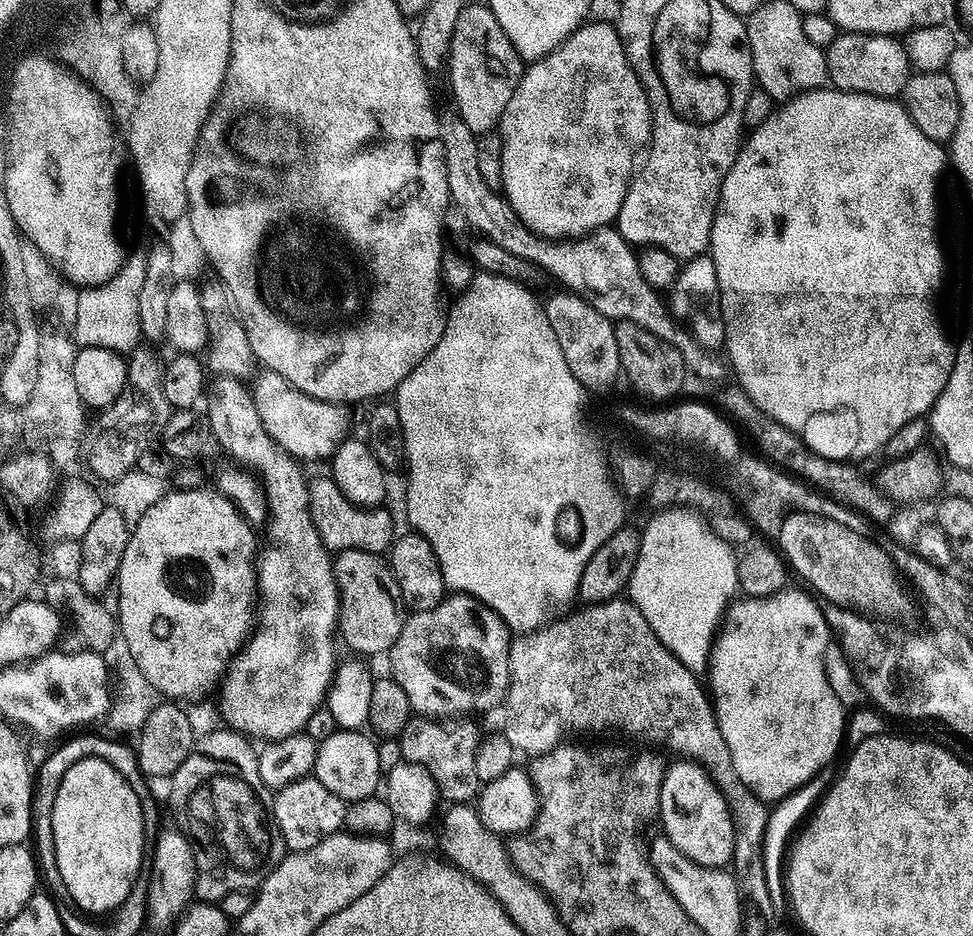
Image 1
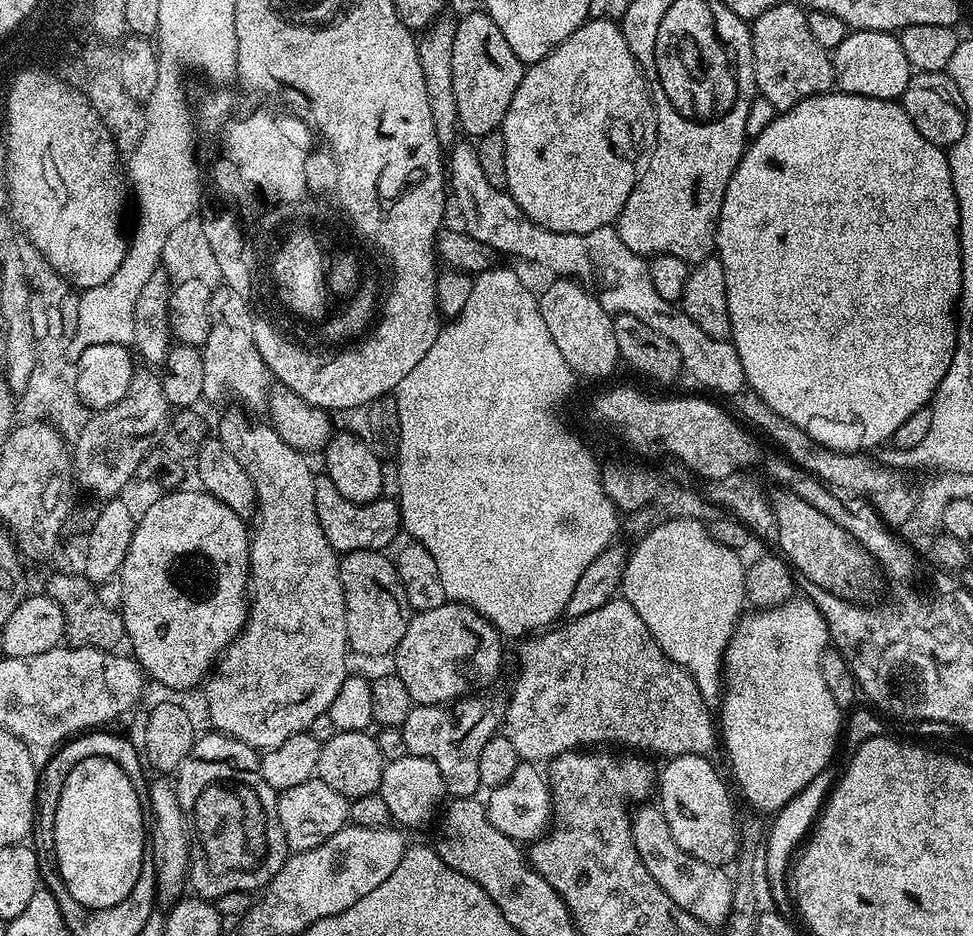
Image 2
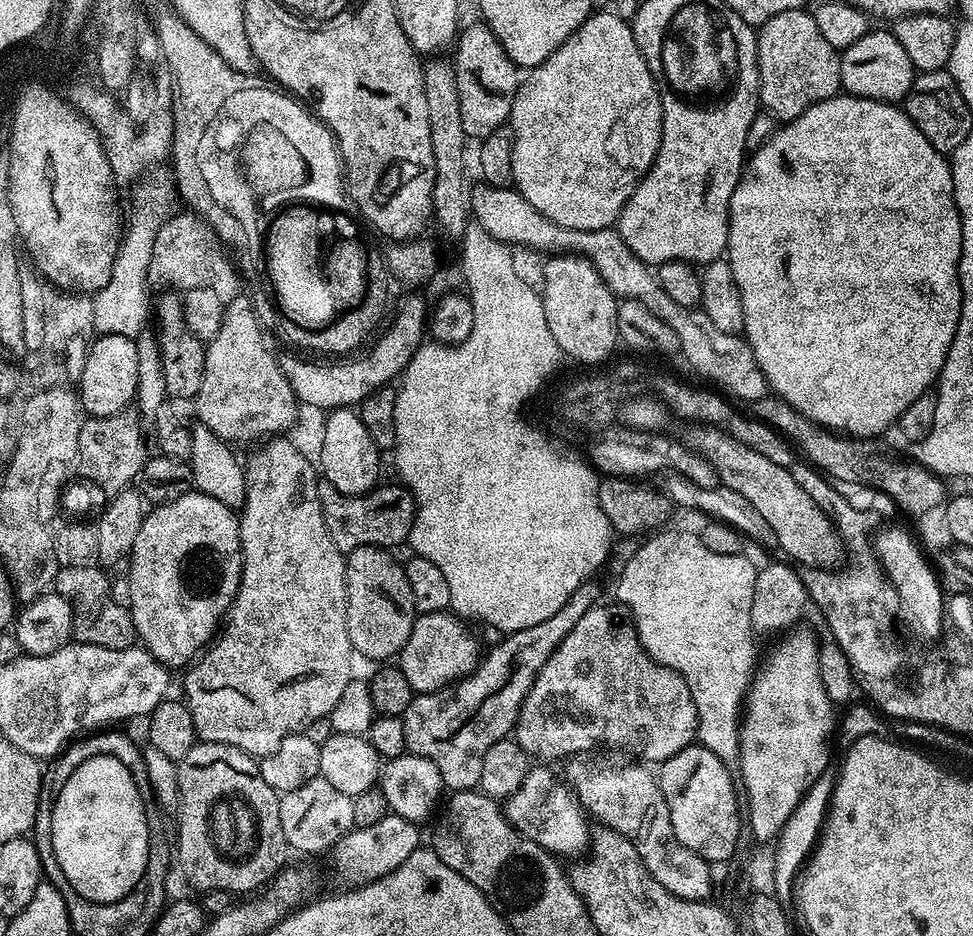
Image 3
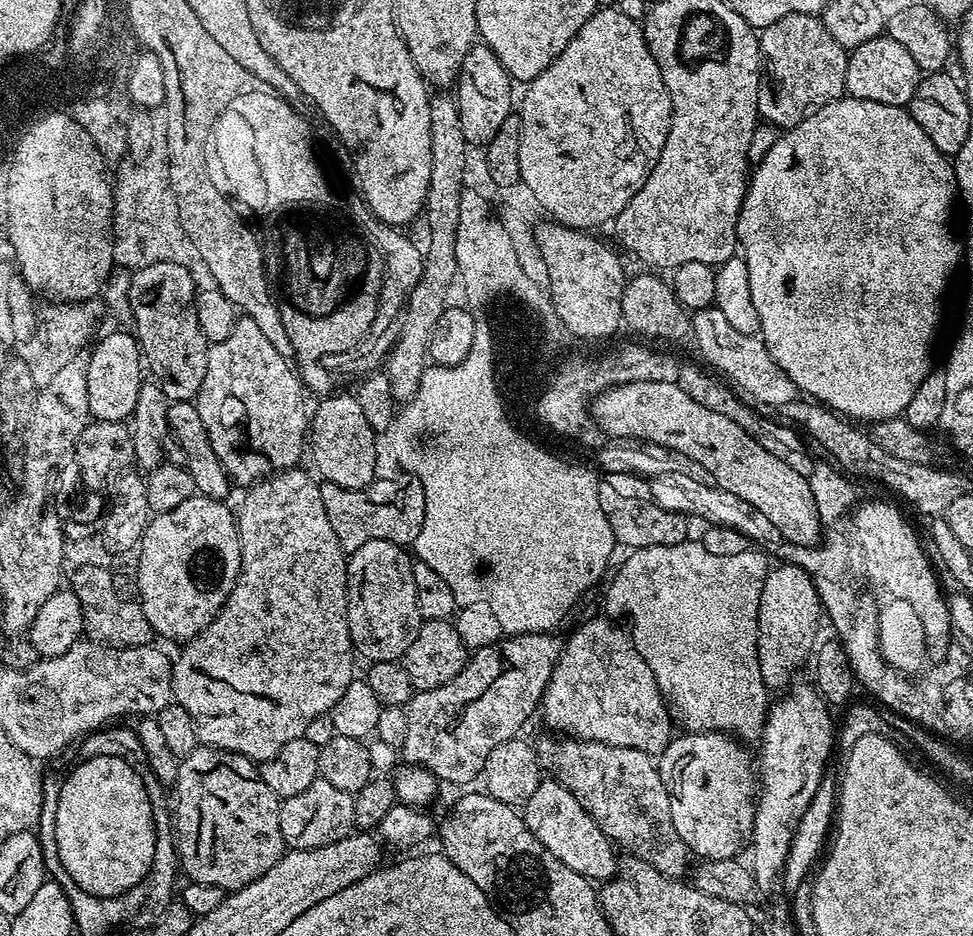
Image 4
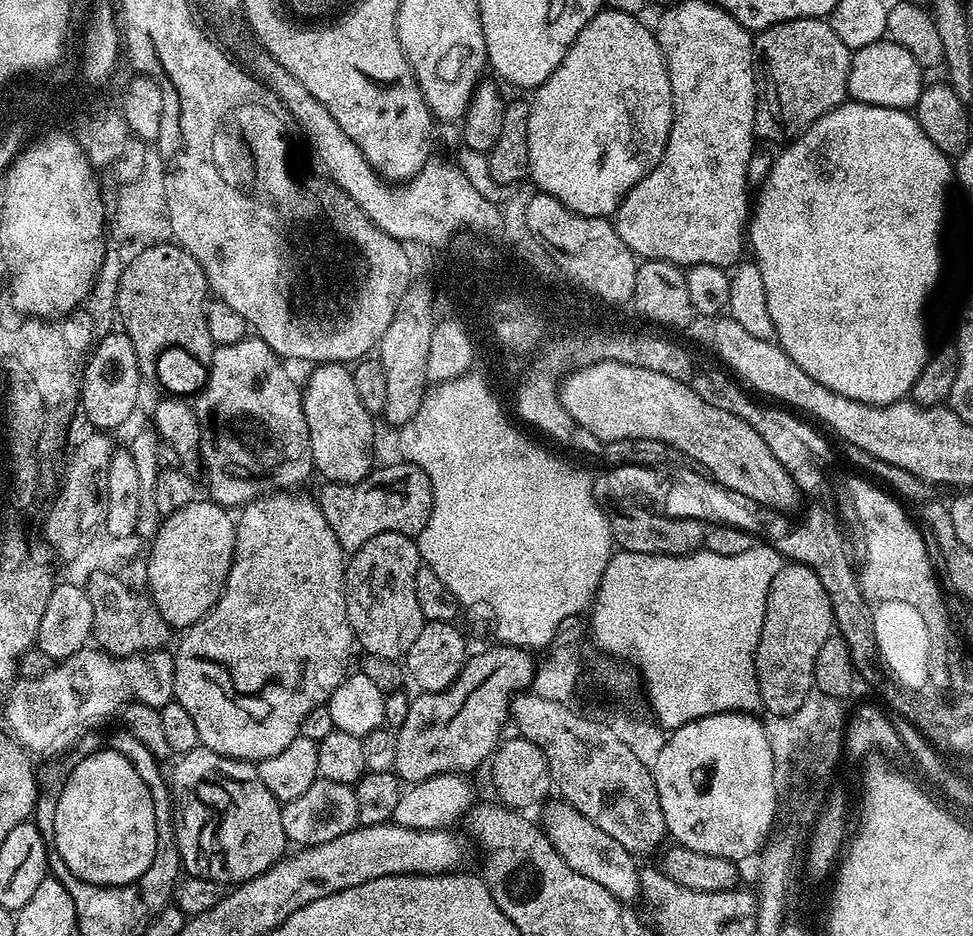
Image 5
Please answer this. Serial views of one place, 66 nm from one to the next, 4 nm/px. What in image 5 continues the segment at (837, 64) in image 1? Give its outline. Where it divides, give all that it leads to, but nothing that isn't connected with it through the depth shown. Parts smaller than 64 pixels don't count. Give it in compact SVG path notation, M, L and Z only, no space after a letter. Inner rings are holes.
M887 38L862 46L852 52L852 65L848 75L848 94L855 103L886 106L887 108L915 109L920 92L926 86L925 73L920 63Z

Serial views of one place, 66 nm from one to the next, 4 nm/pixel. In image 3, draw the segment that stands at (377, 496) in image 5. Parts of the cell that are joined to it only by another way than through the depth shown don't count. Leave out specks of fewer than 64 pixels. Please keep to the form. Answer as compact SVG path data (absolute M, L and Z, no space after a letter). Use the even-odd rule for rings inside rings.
M317 479L316 489L322 506L322 518L334 546L345 554L358 550L362 546L395 549L395 544L403 545L408 539L414 519L412 493L399 483L377 486L371 492L360 496L347 496L338 491L330 481Z

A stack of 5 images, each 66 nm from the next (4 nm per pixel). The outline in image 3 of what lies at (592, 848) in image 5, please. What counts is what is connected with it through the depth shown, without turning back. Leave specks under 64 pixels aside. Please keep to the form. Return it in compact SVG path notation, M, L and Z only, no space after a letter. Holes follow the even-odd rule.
M529 767L522 786L518 786L518 790L514 790L514 794L509 796L503 805L504 815L522 835L530 838L530 842L542 846L547 852L553 853L560 858L563 858L563 856L576 856L580 851L583 853L589 847L590 827L588 828L587 822L584 821L584 818L586 819L585 813L582 811L575 795L570 791L569 785L561 777L560 781L548 768L551 767Z

